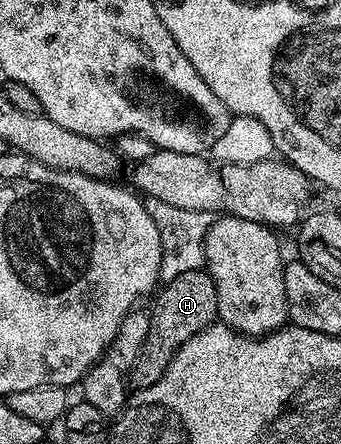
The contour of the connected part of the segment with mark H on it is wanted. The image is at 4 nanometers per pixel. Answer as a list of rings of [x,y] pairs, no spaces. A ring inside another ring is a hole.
[[[204,268],[184,272],[183,275],[166,281],[160,287],[156,298],[157,303],[154,304],[153,310],[151,309],[145,348],[141,351],[141,357],[137,359],[137,365],[131,375],[132,385],[137,388],[155,384],[155,380],[159,380],[163,372],[167,372],[169,362],[178,348],[187,344],[187,340],[191,340],[191,336],[195,336],[200,330],[214,325],[217,318],[215,284],[208,270]]]

